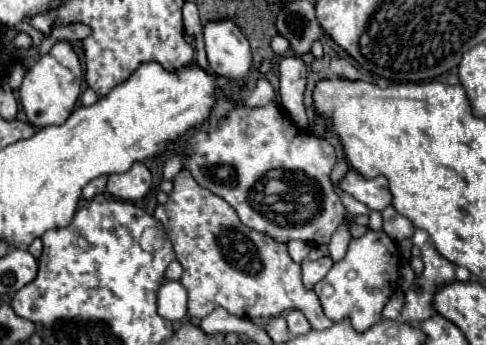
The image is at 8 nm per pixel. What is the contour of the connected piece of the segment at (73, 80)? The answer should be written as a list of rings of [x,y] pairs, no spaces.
[[[59,41],[53,45],[53,49],[33,61],[33,65],[27,69],[23,85],[19,89],[19,101],[23,105],[23,111],[33,127],[49,127],[49,125],[63,125],[71,111],[75,109],[77,97],[81,93],[81,65],[67,41]]]

